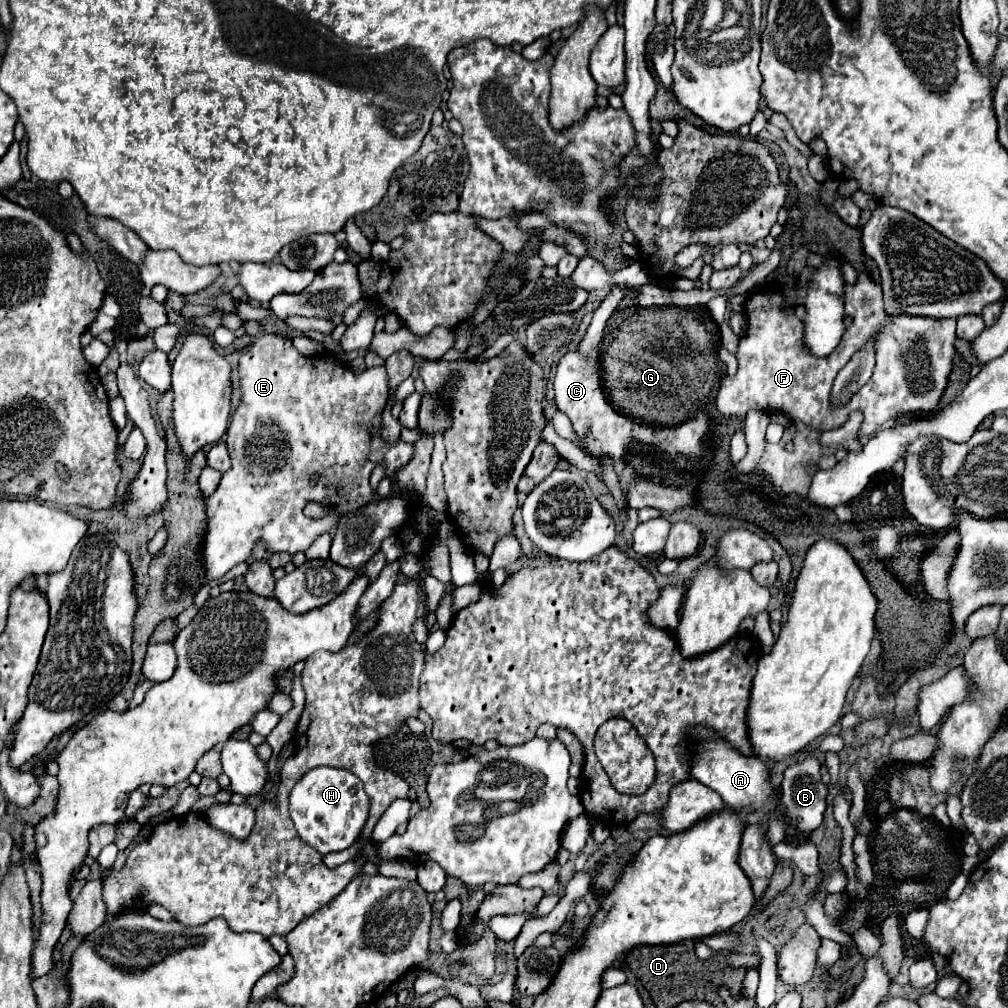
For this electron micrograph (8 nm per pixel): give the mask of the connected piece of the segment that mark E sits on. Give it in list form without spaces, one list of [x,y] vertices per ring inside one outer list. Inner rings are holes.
[[[263,334],[241,352],[237,370],[241,402],[231,416],[225,440],[233,466],[223,474],[215,494],[207,498],[209,528],[201,548],[207,570],[205,584],[249,560],[255,544],[261,540],[267,552],[305,552],[321,534],[337,526],[341,516],[355,512],[373,500],[375,492],[369,484],[369,476],[375,466],[397,468],[409,464],[413,458],[413,444],[407,444],[401,438],[395,444],[387,444],[381,436],[381,414],[389,398],[385,366],[367,368],[361,374],[355,374],[345,362],[335,360],[331,354],[305,356],[289,338]],[[315,472],[321,474],[321,480],[311,484],[309,478]],[[307,502],[317,502],[329,508],[329,512],[321,518],[309,518],[303,514]]]

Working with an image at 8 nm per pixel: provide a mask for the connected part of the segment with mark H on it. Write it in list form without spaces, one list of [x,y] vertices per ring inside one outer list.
[[[333,766],[311,768],[289,794],[289,818],[295,824],[295,830],[299,838],[319,854],[339,852],[353,846],[365,828],[367,816],[369,796],[361,780],[349,770]]]

